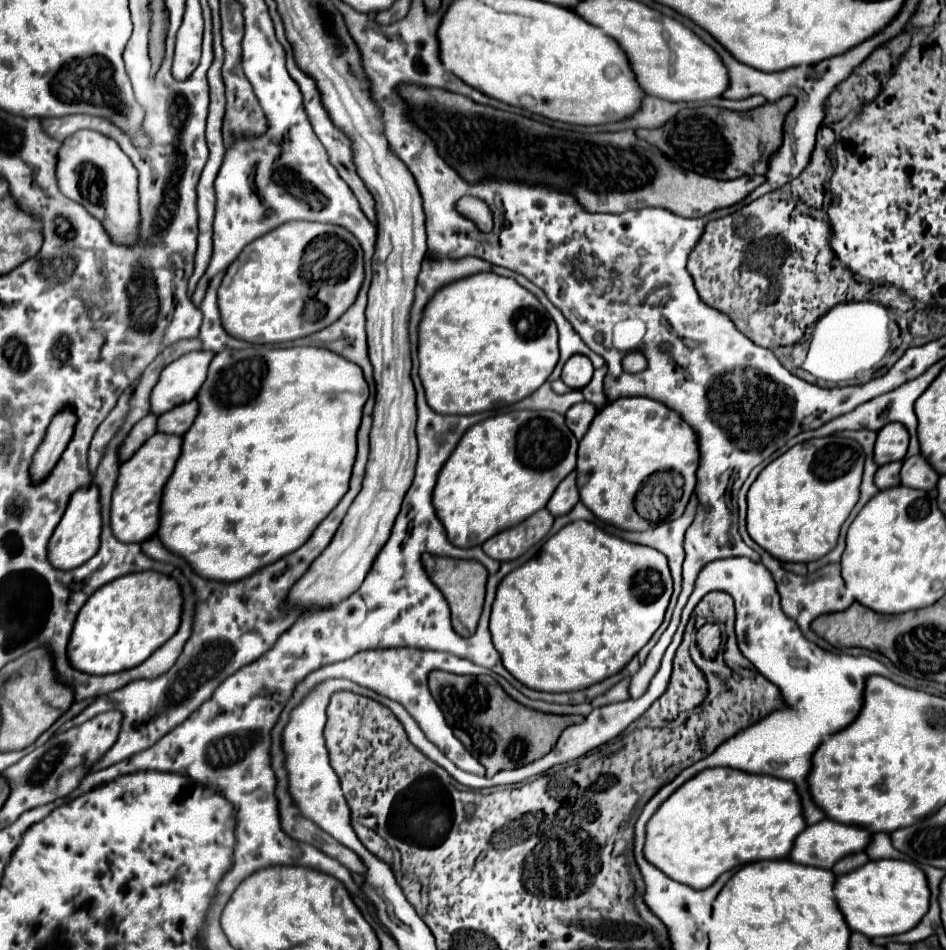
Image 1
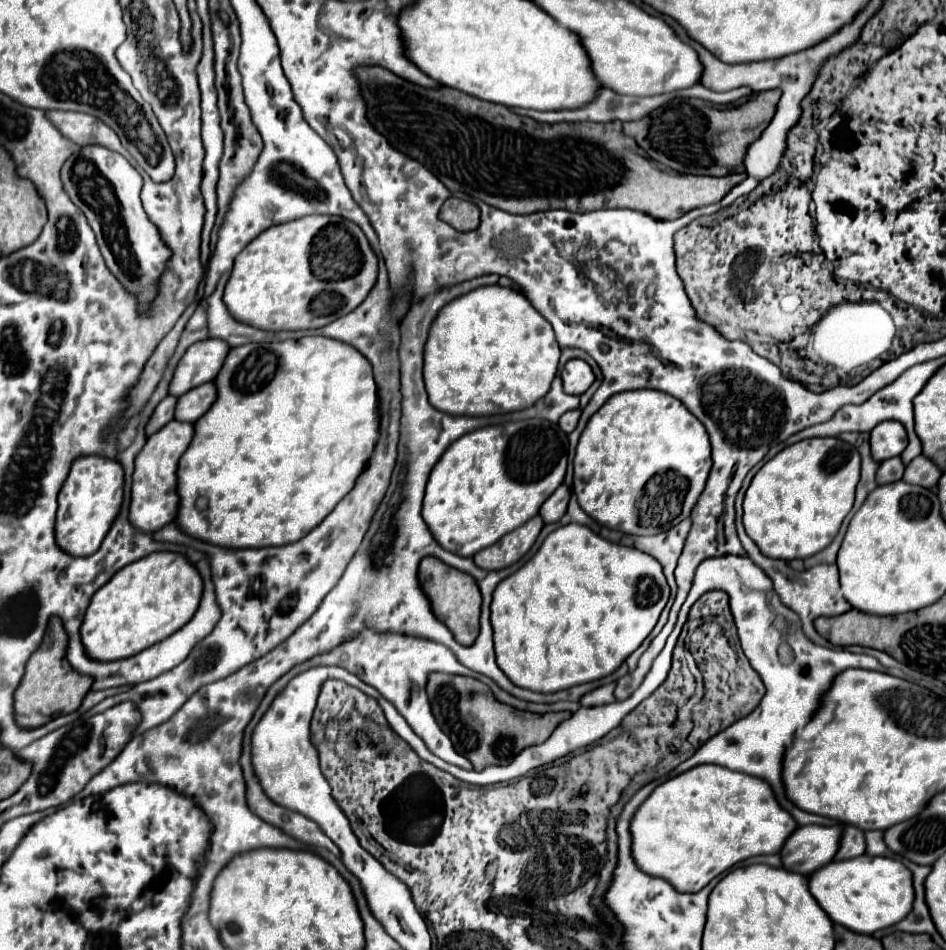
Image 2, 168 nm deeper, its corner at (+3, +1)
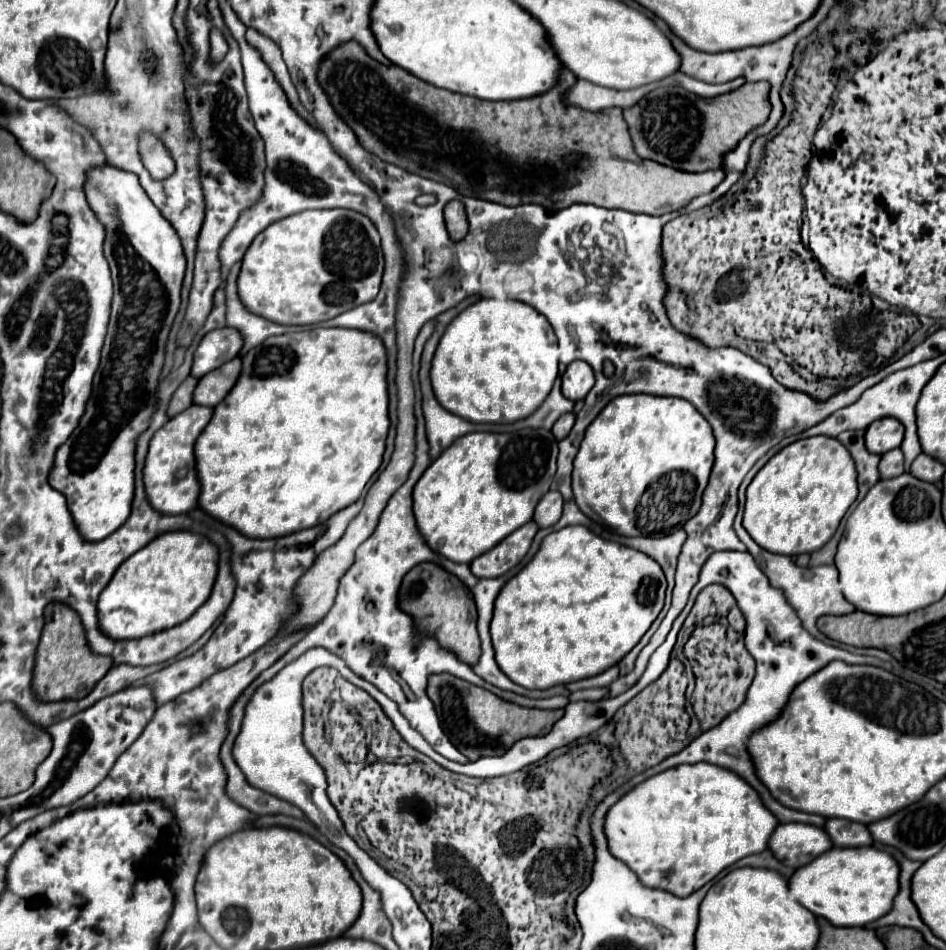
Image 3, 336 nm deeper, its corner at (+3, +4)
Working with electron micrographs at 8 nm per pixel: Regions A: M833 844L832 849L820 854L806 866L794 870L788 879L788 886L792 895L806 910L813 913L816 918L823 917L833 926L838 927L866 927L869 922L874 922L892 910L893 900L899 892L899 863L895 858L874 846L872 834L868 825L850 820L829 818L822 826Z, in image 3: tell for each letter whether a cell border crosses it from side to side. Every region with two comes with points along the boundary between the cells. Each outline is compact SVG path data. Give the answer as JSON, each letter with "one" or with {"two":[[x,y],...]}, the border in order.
{"A":{"two":[[873,845],[847,846],[844,848],[836,845],[833,846]]}}

